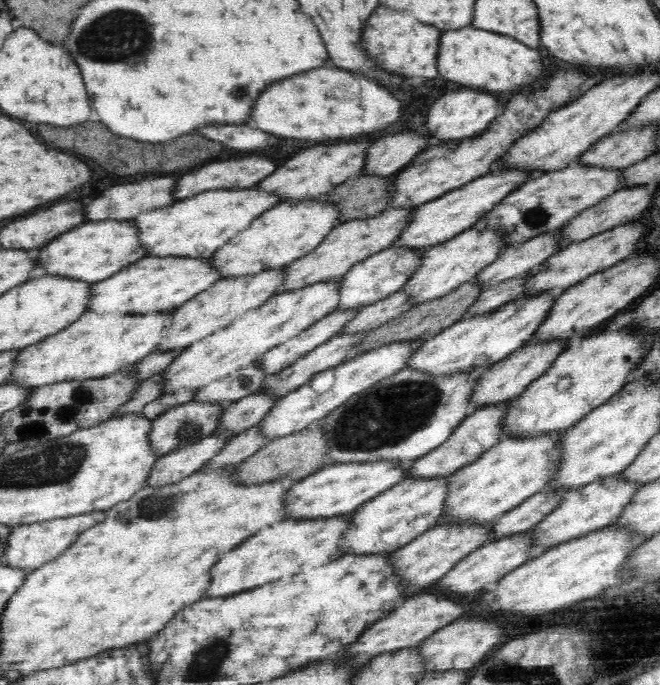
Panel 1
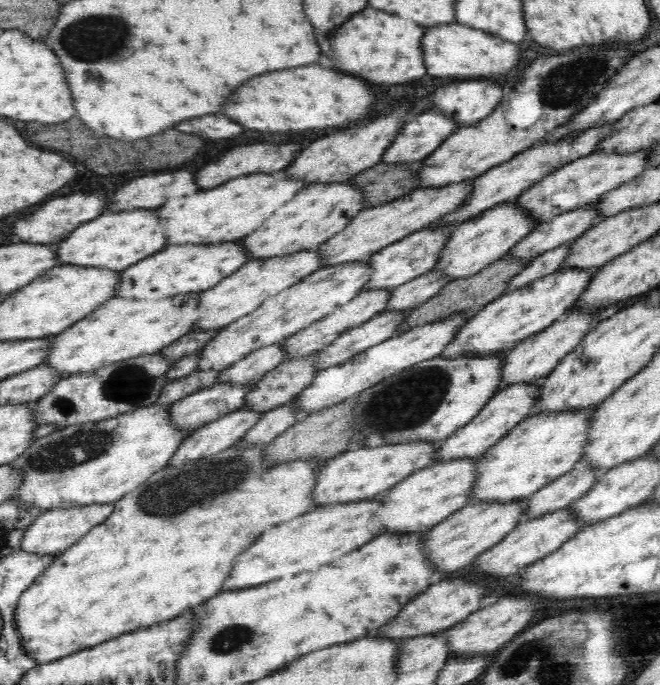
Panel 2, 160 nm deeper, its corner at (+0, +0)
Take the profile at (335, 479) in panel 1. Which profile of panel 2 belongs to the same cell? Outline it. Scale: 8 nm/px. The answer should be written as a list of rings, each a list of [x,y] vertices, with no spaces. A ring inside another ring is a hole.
[[[414,441],[408,444],[380,445],[374,448],[362,448],[344,451],[325,461],[310,496],[314,497],[314,506],[328,504],[350,504],[354,501],[366,501],[382,496],[399,482],[414,474],[417,470],[429,467],[439,444],[426,441]]]

